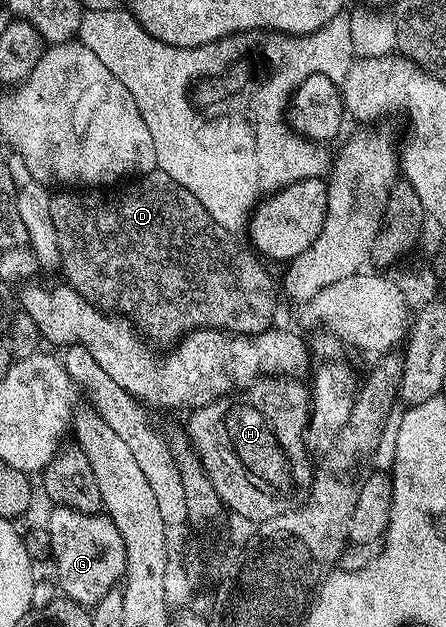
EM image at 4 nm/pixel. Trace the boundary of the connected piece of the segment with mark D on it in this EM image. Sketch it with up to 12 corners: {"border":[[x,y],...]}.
{"border":[[158,170],[50,195],[60,271],[164,346],[277,292]]}

